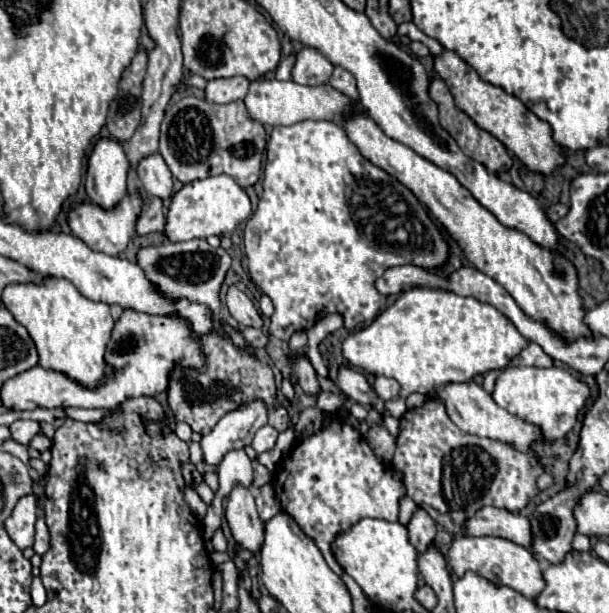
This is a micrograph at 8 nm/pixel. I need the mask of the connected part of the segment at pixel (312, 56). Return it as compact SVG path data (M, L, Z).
M303 48L295 56L295 66L291 70L293 82L307 82L307 86L327 84L333 72L333 64L323 58L315 48Z

